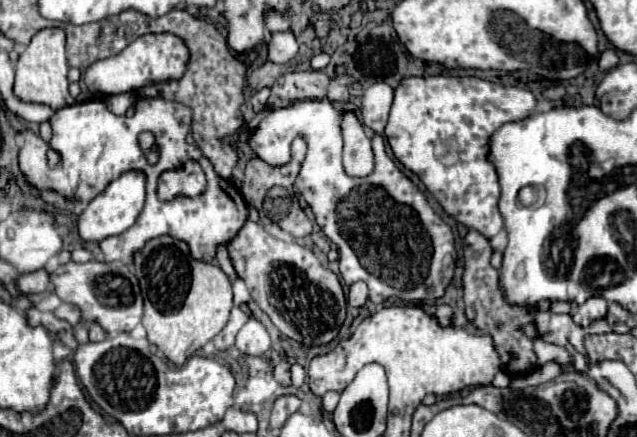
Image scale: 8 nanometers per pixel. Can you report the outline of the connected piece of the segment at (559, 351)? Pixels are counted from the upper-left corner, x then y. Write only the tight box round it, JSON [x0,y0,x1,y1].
[535,338,571,366]

